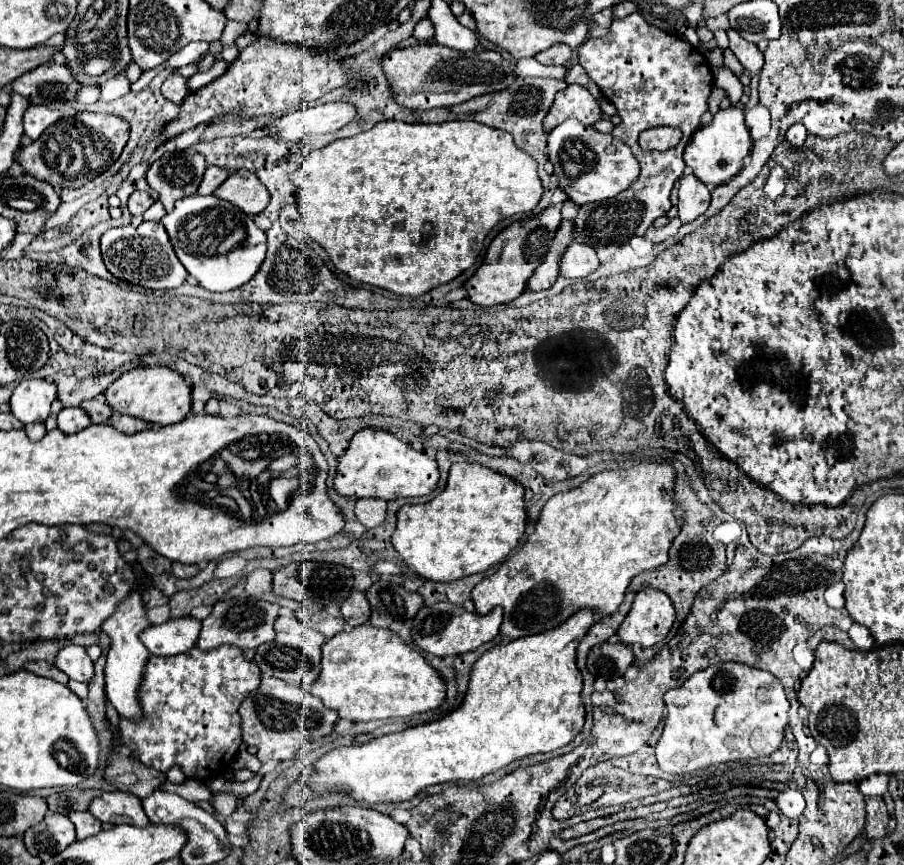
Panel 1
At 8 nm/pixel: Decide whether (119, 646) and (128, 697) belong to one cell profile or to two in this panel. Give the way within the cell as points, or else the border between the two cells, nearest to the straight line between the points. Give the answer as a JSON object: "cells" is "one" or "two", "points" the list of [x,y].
{"cells":"one","points":[[124,672]]}

